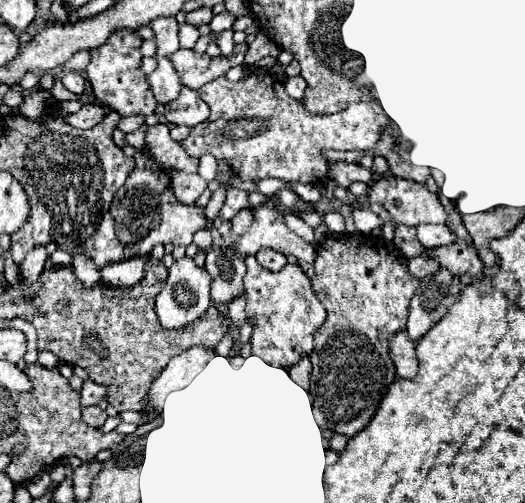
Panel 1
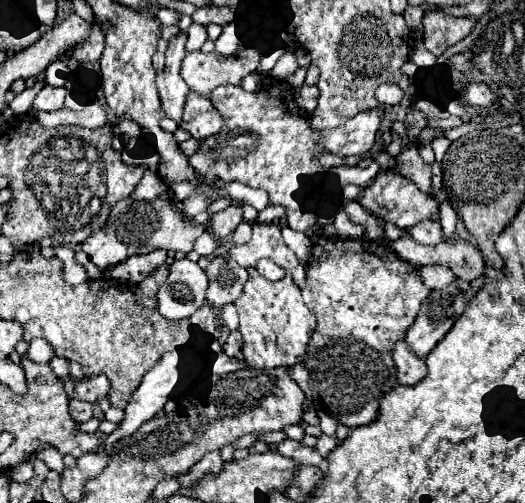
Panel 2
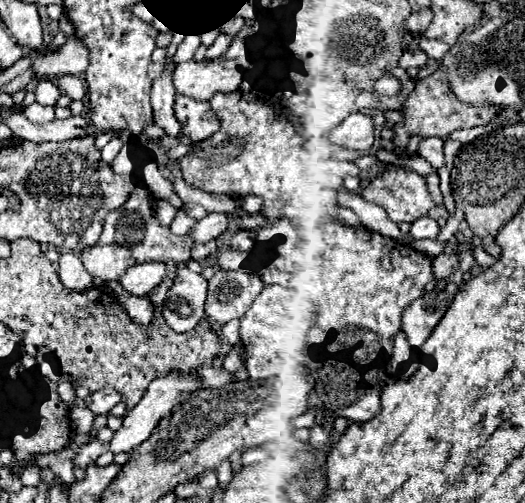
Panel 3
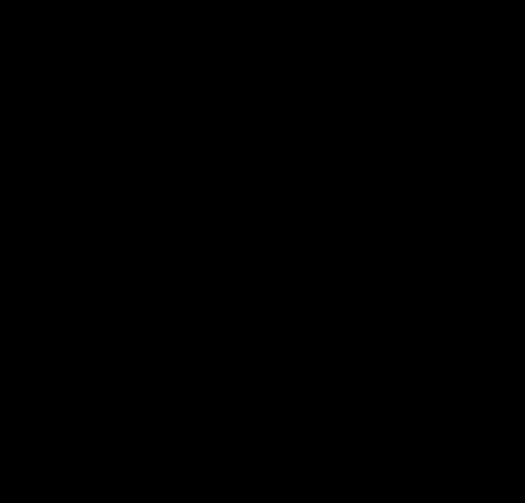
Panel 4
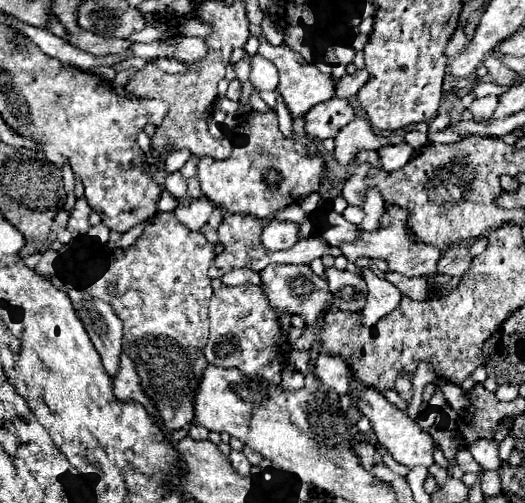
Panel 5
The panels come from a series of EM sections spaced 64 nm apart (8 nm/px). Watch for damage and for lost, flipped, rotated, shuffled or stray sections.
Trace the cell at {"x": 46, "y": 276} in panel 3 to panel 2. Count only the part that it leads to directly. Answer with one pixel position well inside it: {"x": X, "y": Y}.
{"x": 116, "y": 333}

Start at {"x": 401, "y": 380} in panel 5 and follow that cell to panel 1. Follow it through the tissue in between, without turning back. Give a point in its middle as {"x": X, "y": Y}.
{"x": 91, "y": 394}

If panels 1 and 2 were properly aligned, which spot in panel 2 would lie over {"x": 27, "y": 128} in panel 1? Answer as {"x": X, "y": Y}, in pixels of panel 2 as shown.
{"x": 37, "y": 123}

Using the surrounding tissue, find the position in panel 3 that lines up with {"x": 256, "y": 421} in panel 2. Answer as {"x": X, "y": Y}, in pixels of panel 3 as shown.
{"x": 258, "y": 428}

